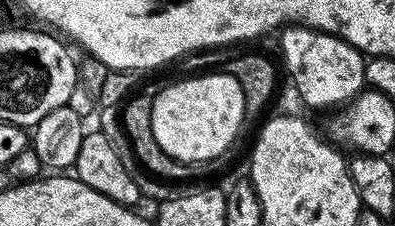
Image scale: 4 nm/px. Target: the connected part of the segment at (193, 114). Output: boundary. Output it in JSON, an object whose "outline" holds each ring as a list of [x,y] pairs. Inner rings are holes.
{"outline":[[[219,70],[207,76],[194,76],[191,80],[178,80],[168,85],[162,93],[157,93],[152,106],[152,131],[156,133],[156,142],[160,142],[160,146],[164,146],[172,158],[186,164],[205,165],[206,160],[214,160],[229,150],[230,143],[237,138],[242,128],[246,112],[248,105],[244,102],[244,90],[240,90],[240,82],[236,82],[236,78],[232,78],[229,72]]]}

